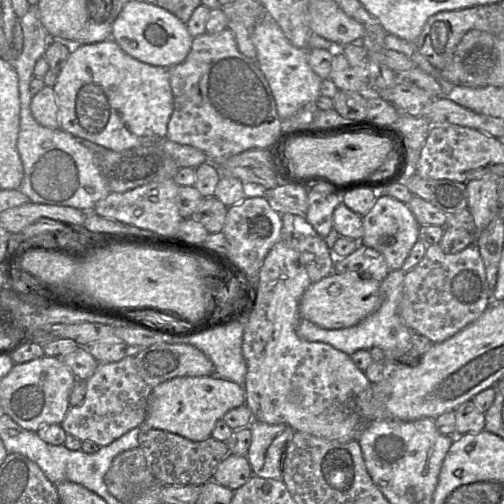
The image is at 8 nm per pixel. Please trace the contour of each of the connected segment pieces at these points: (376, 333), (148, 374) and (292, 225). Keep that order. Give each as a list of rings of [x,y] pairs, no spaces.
[[[401,269],[389,272],[381,282],[381,304],[379,308],[358,324],[349,328],[329,330],[301,318],[297,325],[298,336],[309,342],[329,344],[350,356],[358,350],[370,350],[373,347],[379,347],[385,351],[386,364],[391,367],[394,363],[399,363],[399,358],[409,350],[409,342],[413,333],[415,333],[403,323],[399,315],[405,273]]]
[[[154,344],[142,349],[134,361],[138,374],[152,388],[175,377],[215,374],[212,361],[190,344]]]
[[[282,213],[281,217],[281,240],[297,252],[311,282],[317,282],[333,273],[336,258],[306,218],[291,213]]]

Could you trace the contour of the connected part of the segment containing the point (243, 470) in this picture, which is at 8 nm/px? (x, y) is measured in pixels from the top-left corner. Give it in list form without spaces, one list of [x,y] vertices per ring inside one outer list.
[[[229,454],[215,469],[213,481],[233,491],[242,487],[253,476],[248,458]]]

